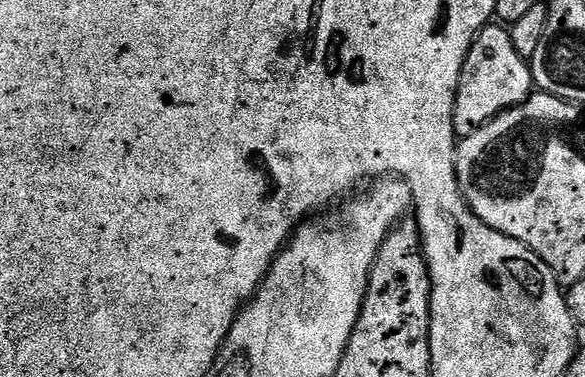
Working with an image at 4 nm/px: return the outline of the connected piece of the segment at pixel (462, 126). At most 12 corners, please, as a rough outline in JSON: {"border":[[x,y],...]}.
{"border":[[486,26],[460,73],[455,136],[535,90],[509,30]]}

